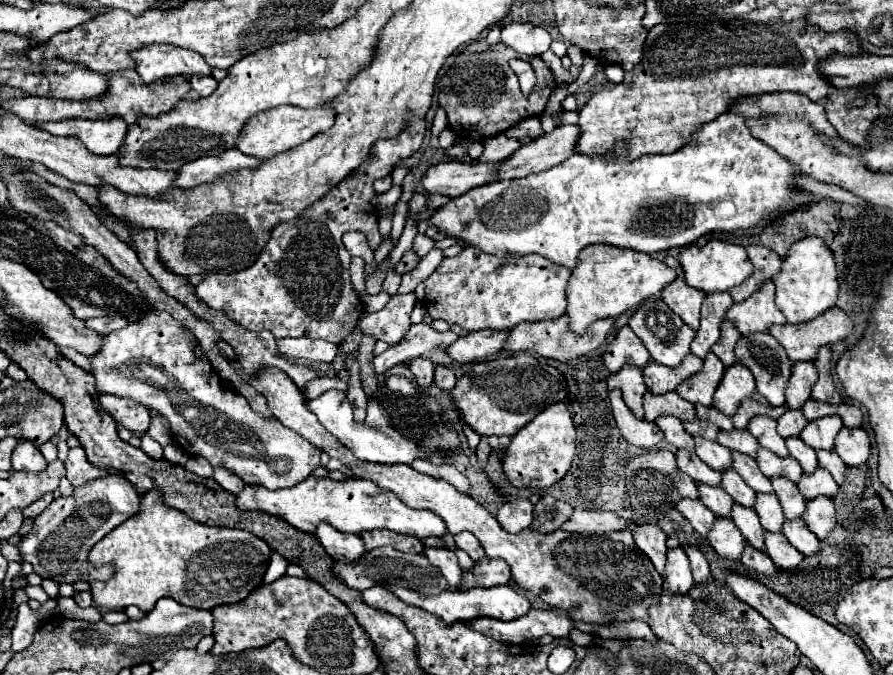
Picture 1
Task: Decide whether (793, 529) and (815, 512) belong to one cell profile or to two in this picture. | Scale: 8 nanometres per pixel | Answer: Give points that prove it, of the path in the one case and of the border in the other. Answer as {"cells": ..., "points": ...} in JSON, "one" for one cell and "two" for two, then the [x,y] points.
{"cells":"two","points":[[802,517],[802,520],[804,520],[805,525],[808,526],[808,528],[810,529],[810,532],[813,532],[821,541]]}

